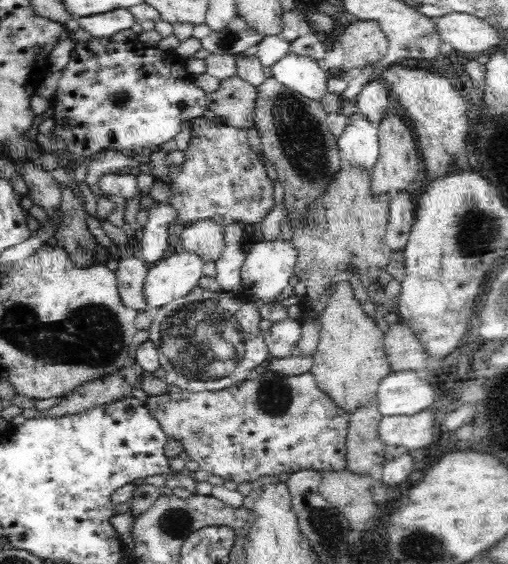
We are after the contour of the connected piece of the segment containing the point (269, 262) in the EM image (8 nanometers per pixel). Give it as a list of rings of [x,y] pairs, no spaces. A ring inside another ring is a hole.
[[[256,238],[253,240],[253,248],[247,252],[247,257],[241,272],[243,290],[255,296],[264,303],[277,301],[284,288],[295,280],[294,268],[297,264],[297,249],[287,242],[263,242]]]

